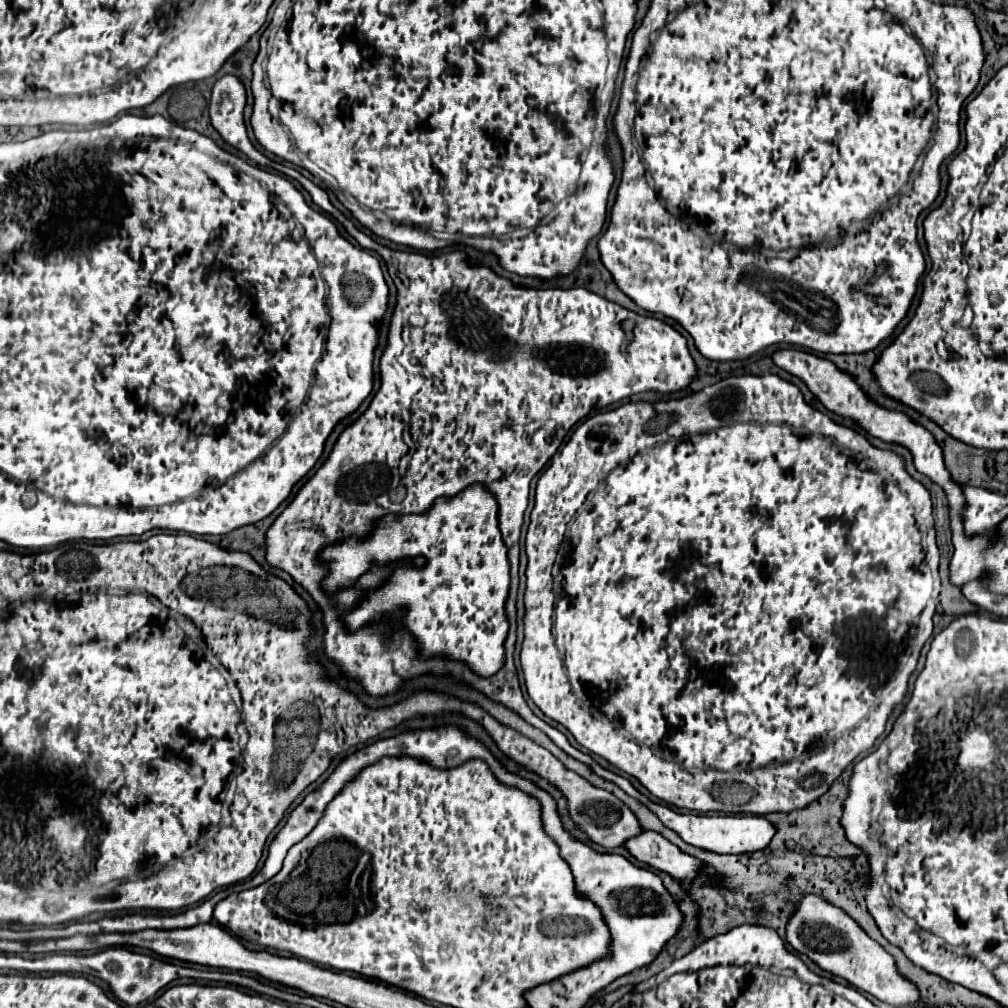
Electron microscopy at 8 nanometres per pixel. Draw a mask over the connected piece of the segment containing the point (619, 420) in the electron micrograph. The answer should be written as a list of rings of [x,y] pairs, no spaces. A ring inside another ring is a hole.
[[[735,375],[717,381],[701,389],[699,393],[685,395],[681,399],[669,401],[635,401],[625,403],[613,411],[597,413],[589,417],[583,425],[575,429],[571,439],[559,447],[557,455],[551,459],[551,465],[537,481],[535,507],[531,511],[531,523],[525,541],[527,551],[527,589],[525,589],[525,641],[521,647],[521,667],[525,673],[527,693],[533,703],[553,721],[561,723],[579,745],[589,749],[591,753],[607,759],[613,767],[637,777],[645,789],[661,801],[675,805],[679,809],[691,809],[699,813],[707,811],[723,811],[723,813],[753,813],[767,815],[775,811],[793,811],[809,805],[809,801],[817,801],[825,789],[841,775],[841,771],[861,753],[873,747],[875,739],[885,731],[885,723],[897,703],[903,701],[909,677],[917,667],[917,659],[924,646],[933,634],[933,616],[935,614],[937,597],[941,591],[941,581],[938,573],[940,551],[936,542],[936,531],[933,515],[931,515],[931,497],[929,491],[915,479],[911,479],[903,467],[903,461],[893,451],[875,449],[863,435],[857,431],[837,425],[825,413],[813,409],[803,401],[801,391],[783,381],[777,375]],[[875,659],[877,659],[877,701],[875,701]]]

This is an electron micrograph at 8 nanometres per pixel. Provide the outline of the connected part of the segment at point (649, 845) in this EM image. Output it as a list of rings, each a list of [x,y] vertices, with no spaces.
[[[641,831],[639,835],[627,839],[625,849],[637,861],[669,873],[677,881],[693,877],[693,869],[697,869],[697,861],[693,861],[687,853],[681,853],[679,847],[675,847],[671,841],[653,831]]]

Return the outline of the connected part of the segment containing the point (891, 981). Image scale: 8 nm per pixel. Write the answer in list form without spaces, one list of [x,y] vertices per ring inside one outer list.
[[[803,895],[797,911],[787,921],[787,943],[807,955],[823,971],[847,979],[853,987],[867,991],[869,995],[889,1005],[901,1007],[903,1003],[915,1003],[919,999],[917,987],[899,975],[895,959],[873,941],[845,911],[831,905],[821,895]]]

